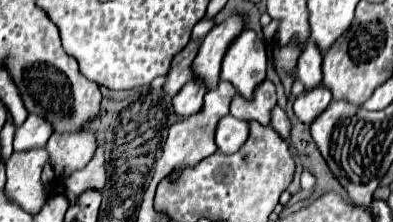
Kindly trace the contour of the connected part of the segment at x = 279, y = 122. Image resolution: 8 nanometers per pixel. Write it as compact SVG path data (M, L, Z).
M276 106L276 108L272 110L272 128L278 132L278 136L280 136L280 138L288 140L292 124L290 124L290 120L288 120L286 112L284 112L284 110L280 110L280 106Z

